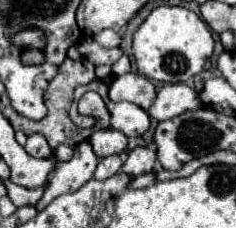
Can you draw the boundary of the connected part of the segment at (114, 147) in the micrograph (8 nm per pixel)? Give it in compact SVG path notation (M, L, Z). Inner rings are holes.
M102 129L99 132L93 132L89 138L93 150L97 157L102 158L110 155L118 155L125 150L127 138L119 130Z

